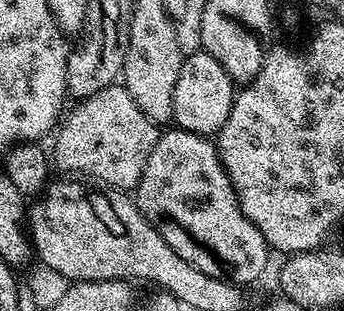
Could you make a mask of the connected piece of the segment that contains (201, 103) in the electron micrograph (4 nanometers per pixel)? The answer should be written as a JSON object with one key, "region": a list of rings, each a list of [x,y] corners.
{"region":[[[195,51],[183,60],[182,70],[174,88],[173,124],[179,129],[187,129],[203,135],[217,134],[224,127],[236,96],[235,82],[230,80],[228,71],[212,54]]]}

